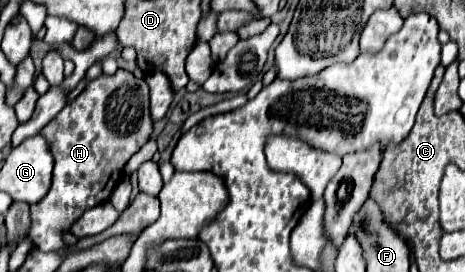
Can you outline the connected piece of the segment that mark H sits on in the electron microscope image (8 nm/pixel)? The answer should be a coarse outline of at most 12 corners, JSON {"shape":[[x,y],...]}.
{"shape":[[92,80],[42,128],[54,156],[28,236],[62,234],[108,200],[152,136],[148,84]]}

